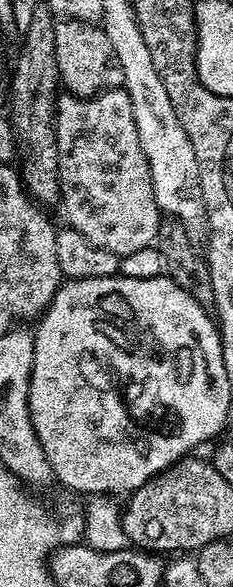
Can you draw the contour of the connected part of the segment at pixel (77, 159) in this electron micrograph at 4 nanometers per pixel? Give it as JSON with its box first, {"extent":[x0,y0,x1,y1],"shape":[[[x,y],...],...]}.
{"extent":[55,88,161,257],"shape":[[[110,88],[108,92],[99,92],[96,96],[80,98],[70,94],[63,94],[58,97],[55,109],[55,145],[57,146],[57,162],[59,163],[59,198],[66,227],[77,230],[77,234],[85,234],[89,242],[102,249],[109,250],[119,257],[136,253],[145,247],[154,245],[159,238],[159,225],[161,223],[161,213],[157,206],[157,198],[153,194],[153,182],[151,181],[151,171],[149,162],[145,158],[145,150],[141,150],[141,138],[137,138],[137,122],[133,118],[133,102],[129,98],[127,89]]]}

